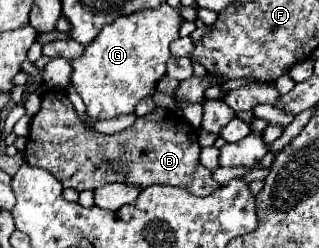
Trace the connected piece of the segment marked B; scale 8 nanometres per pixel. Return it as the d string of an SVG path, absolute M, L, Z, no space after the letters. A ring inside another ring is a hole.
M45 88L41 94L41 110L31 120L25 160L29 166L45 168L63 186L75 188L77 192L121 182L135 188L167 184L185 188L195 196L209 196L223 184L217 184L211 170L201 166L199 152L201 146L197 144L193 126L187 124L187 120L175 118L169 110L155 108L147 116L137 118L131 128L115 136L105 136L81 122L65 88Z

